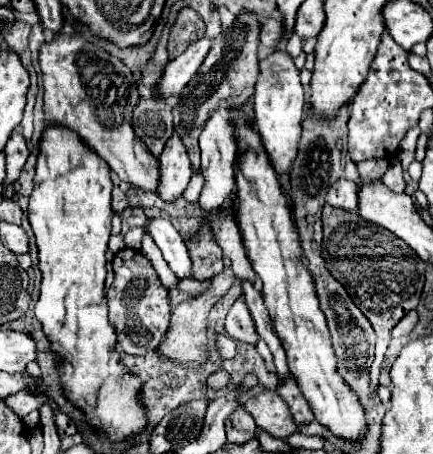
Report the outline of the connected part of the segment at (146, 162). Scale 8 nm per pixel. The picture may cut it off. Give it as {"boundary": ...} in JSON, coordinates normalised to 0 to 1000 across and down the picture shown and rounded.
{"boundary":[[[148,73],[97,104],[92,148],[102,165],[106,271],[176,289],[226,346],[245,350],[282,399],[314,407],[328,421],[356,421],[365,403],[365,355],[337,333],[337,319],[300,280],[309,227],[323,218],[305,156],[189,81],[152,81]]]}

